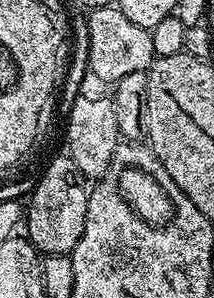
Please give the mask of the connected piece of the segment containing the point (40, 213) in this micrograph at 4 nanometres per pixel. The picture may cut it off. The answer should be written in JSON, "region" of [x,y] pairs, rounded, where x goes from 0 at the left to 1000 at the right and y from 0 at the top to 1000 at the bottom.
{"region":[[[318,517],[248,527],[224,544],[201,594],[178,594],[117,685],[117,792],[201,859],[308,859],[360,826],[360,799],[379,799],[379,772],[397,772],[407,701],[411,634],[383,631],[383,617],[397,617],[393,591]]]}

